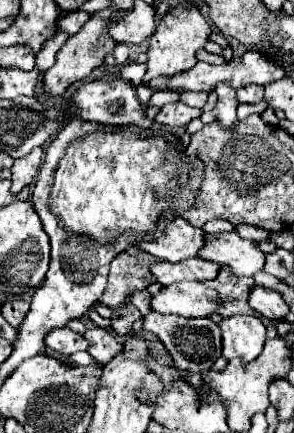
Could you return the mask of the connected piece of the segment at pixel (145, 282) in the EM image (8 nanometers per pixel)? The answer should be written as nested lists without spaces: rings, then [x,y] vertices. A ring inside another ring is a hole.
[[[130,246],[128,250],[120,252],[112,264],[110,264],[110,276],[108,286],[104,294],[100,296],[100,304],[108,306],[110,310],[122,306],[124,298],[134,290],[148,288],[154,280],[148,272],[148,264],[156,262],[158,258],[138,250],[136,246]]]

